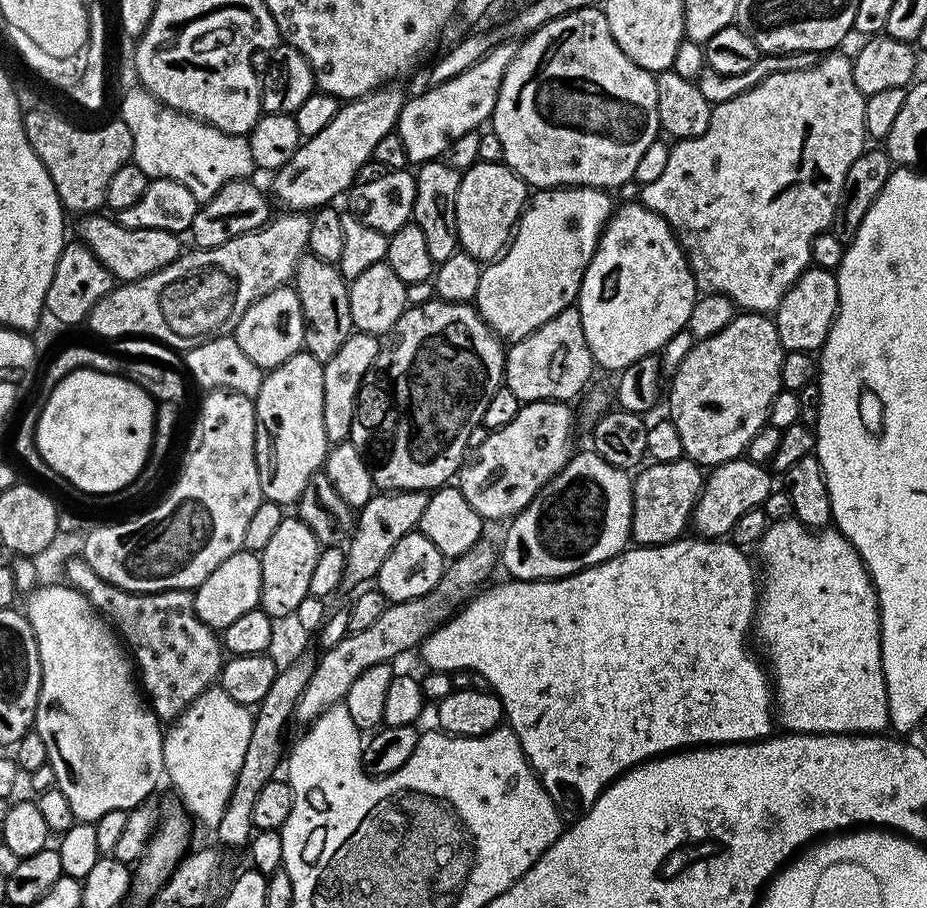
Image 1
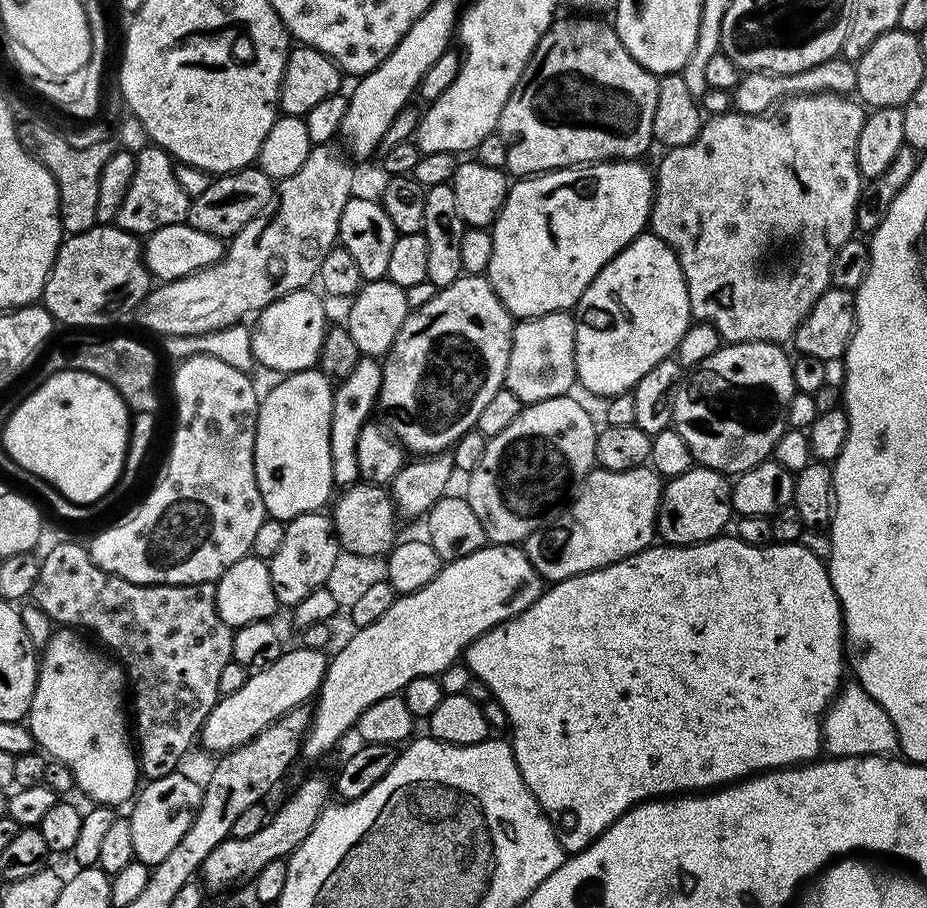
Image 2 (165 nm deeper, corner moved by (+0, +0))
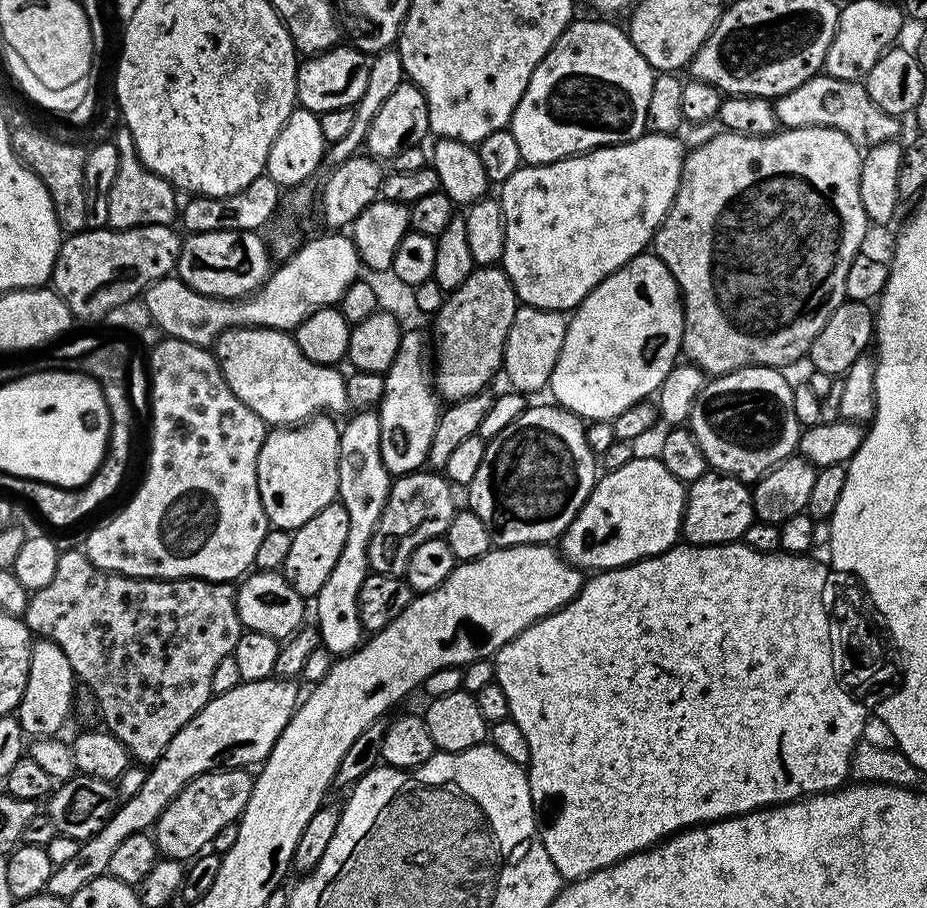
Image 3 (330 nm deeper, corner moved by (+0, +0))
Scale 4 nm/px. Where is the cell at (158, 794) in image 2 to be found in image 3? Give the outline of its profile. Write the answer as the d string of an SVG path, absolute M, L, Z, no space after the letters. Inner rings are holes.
M221 768L189 782L156 819L154 839L159 855L181 862L200 856L211 845L214 834L218 834L222 826L239 821L246 802L250 802L253 779L253 773L248 768Z

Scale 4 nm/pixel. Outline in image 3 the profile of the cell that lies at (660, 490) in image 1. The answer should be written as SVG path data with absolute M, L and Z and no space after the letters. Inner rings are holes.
M709 470L702 478L687 485L684 497L684 527L682 536L690 544L734 544L743 541L746 530L757 523L754 502L752 501L752 488L743 480L733 476L725 476L722 472Z

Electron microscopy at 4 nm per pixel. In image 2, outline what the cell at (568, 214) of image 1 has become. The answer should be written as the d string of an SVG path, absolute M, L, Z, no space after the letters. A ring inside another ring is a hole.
M639 159L613 160L611 162L597 162L595 164L582 164L574 168L555 168L553 172L542 172L535 176L520 178L509 187L508 196L496 216L496 223L491 225L490 231L494 242L494 254L490 254L490 266L487 277L492 288L498 294L502 306L513 318L532 320L536 316L545 316L551 312L567 312L575 309L577 302L582 298L586 286L594 282L594 278L606 267L628 243L639 236L649 227L652 215L652 201L654 199L654 172L650 167L640 164Z

